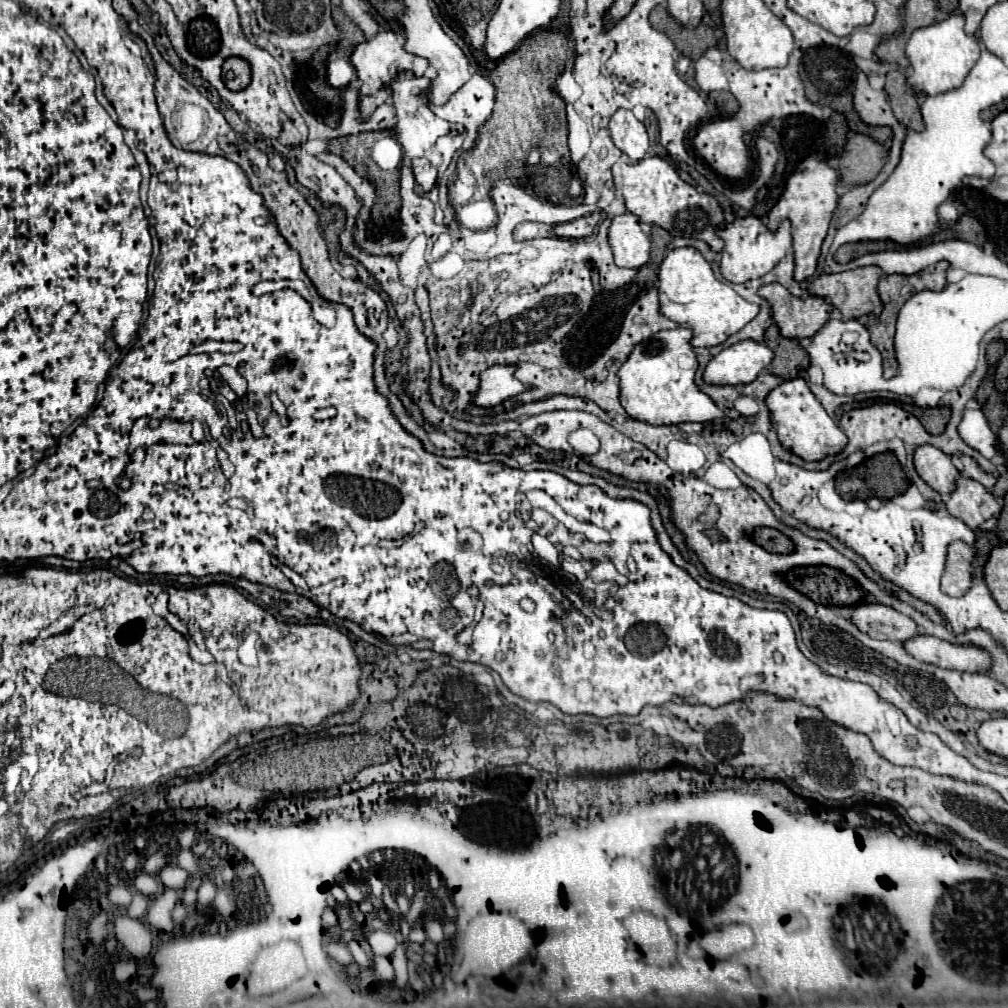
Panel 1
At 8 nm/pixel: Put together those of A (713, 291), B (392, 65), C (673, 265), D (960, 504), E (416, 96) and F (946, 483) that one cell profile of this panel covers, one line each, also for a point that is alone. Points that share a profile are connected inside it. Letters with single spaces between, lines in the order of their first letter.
A C
B
D
E
F

